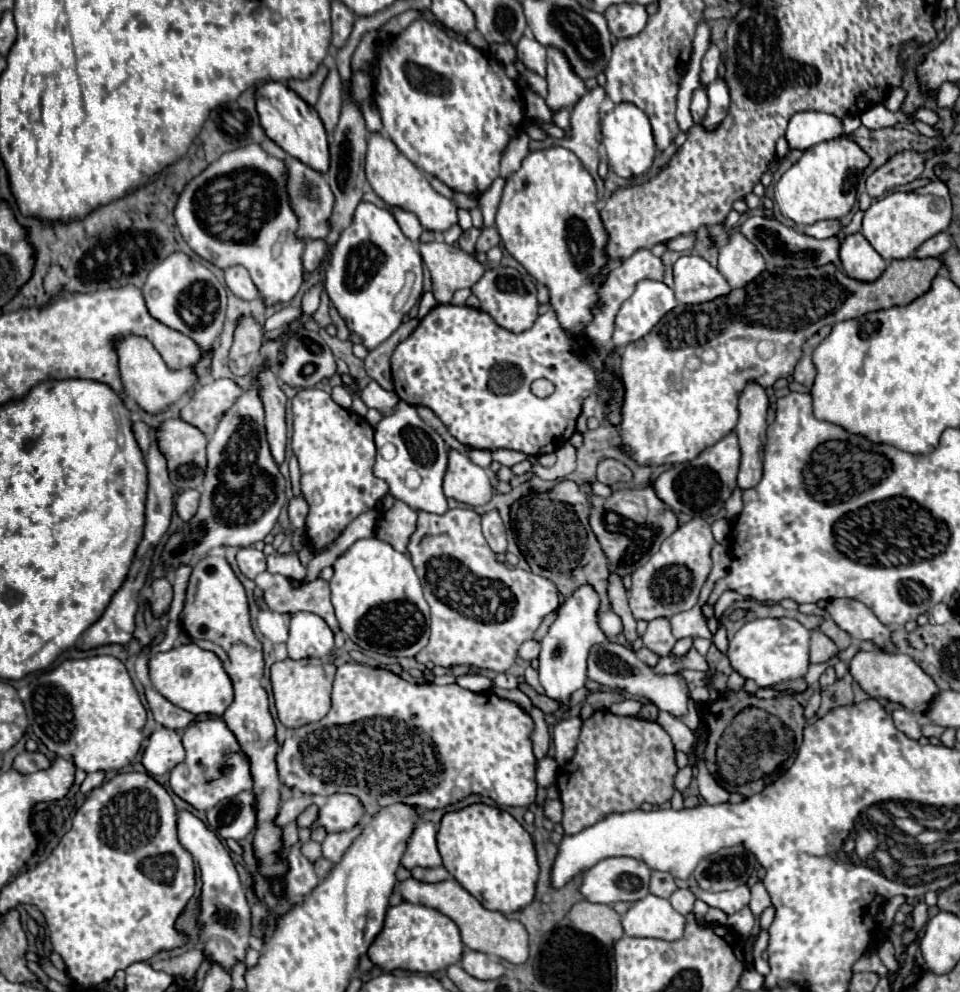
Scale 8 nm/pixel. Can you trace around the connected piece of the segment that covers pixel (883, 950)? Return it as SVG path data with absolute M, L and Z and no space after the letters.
M885 941L881 947L879 947L879 957L881 957L881 961L883 961L883 965L887 967L887 969L895 969L897 971L897 959L895 959L895 949L893 949L893 945L891 945L891 941Z

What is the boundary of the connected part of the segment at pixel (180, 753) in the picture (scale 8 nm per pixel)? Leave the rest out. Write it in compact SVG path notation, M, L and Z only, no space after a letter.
M157 729L151 733L149 743L143 751L143 767L151 775L165 775L185 759L181 737L173 729Z

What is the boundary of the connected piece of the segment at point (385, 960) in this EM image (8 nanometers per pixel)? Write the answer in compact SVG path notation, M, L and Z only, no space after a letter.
M403 901L401 905L387 909L385 925L371 943L367 955L383 971L403 969L413 973L435 973L461 961L463 943L457 925L449 917L425 905Z

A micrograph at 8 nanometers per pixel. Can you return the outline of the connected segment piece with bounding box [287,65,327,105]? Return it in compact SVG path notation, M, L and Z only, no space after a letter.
M321 65L321 67L317 69L317 73L311 75L309 79L305 79L305 81L291 79L291 81L287 83L287 87L289 87L291 91L295 91L305 103L315 105L315 103L317 103L317 97L319 97L319 89L321 89L325 77L327 77L327 67Z

